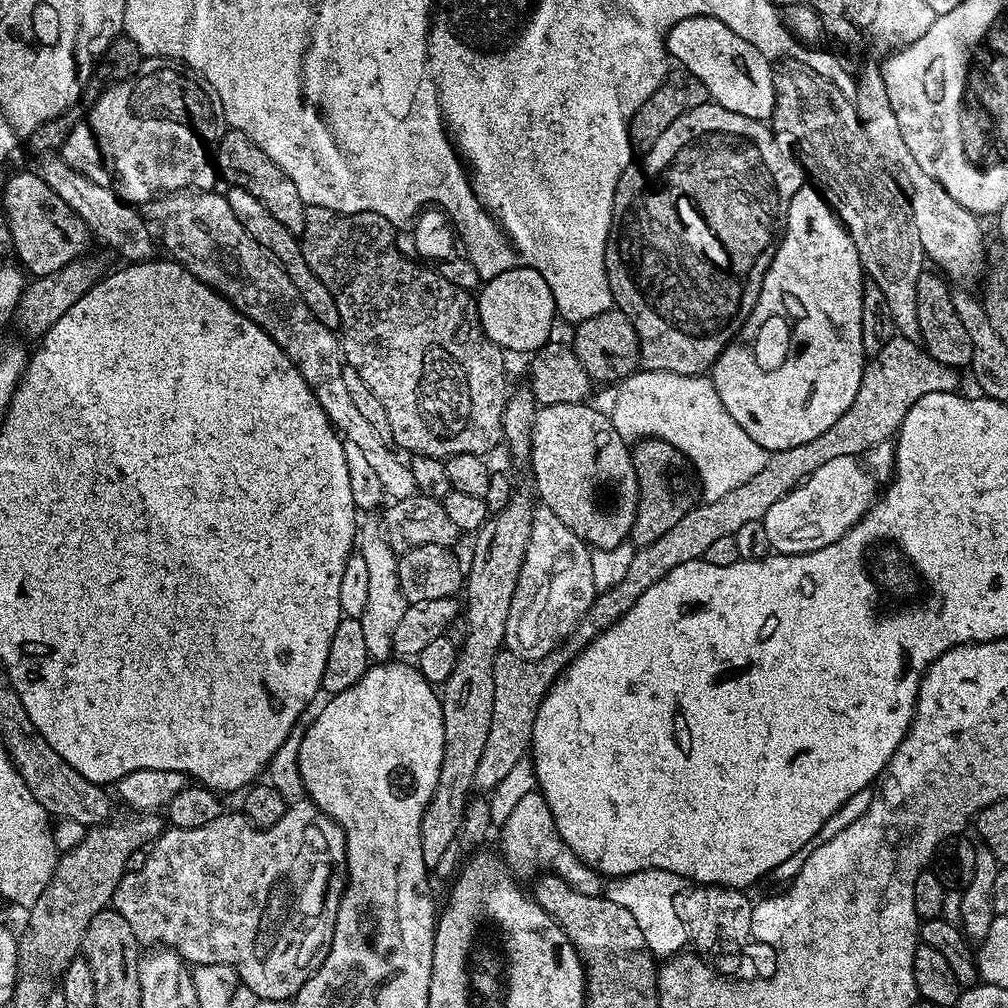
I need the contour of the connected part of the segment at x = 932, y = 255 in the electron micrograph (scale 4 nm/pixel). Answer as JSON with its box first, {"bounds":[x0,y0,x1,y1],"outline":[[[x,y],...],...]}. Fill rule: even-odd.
{"bounds":[854,63,986,289],"outline":[[[861,63],[856,76],[856,98],[854,103],[858,114],[858,122],[862,122],[862,134],[866,134],[874,154],[878,154],[878,162],[882,162],[882,166],[888,171],[890,178],[894,178],[898,190],[902,190],[902,194],[910,206],[910,214],[914,218],[914,226],[918,226],[918,238],[922,242],[925,257],[929,261],[933,260],[937,264],[933,265],[953,285],[959,286],[961,289],[971,289],[973,287],[971,284],[976,284],[979,280],[981,283],[986,276],[984,228],[980,225],[983,224],[981,217],[974,215],[970,210],[966,210],[966,206],[958,206],[958,202],[954,202],[954,198],[950,198],[950,194],[946,194],[946,190],[942,190],[942,186],[934,178],[930,178],[930,174],[926,174],[926,170],[922,170],[922,166],[918,166],[914,153],[907,148],[906,142],[902,142],[902,130],[898,126],[894,106],[890,106],[890,94],[886,94],[884,73],[879,63]]]}

